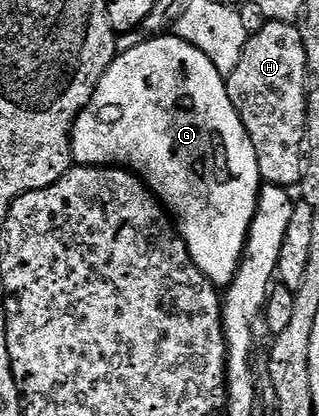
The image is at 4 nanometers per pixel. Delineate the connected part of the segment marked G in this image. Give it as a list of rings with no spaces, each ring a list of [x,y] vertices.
[[[163,33],[158,37],[144,38],[137,46],[130,47],[127,51],[118,52],[115,60],[109,65],[109,69],[101,77],[89,105],[84,107],[82,113],[75,118],[75,125],[71,130],[71,158],[81,167],[113,167],[126,169],[131,174],[138,175],[146,183],[152,195],[169,212],[175,226],[179,228],[179,235],[185,241],[197,269],[201,269],[201,273],[205,273],[205,277],[209,282],[215,284],[216,288],[226,289],[233,282],[238,265],[242,261],[243,248],[247,243],[251,222],[254,221],[261,180],[253,141],[249,137],[237,109],[233,109],[233,101],[229,101],[227,80],[213,65],[213,61],[209,61],[209,57],[205,57],[205,53],[201,53],[201,49],[189,45],[174,33]]]

